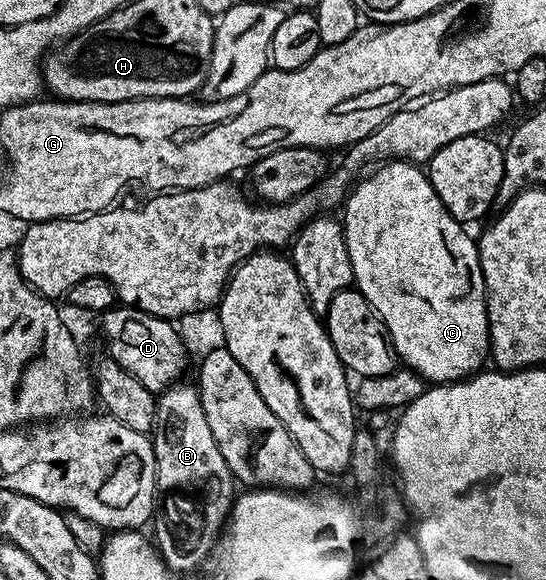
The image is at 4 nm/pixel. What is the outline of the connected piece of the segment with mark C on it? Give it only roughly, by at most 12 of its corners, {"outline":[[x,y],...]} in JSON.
{"outline":[[395,158],[342,205],[355,287],[436,384],[485,367],[477,241]]}

